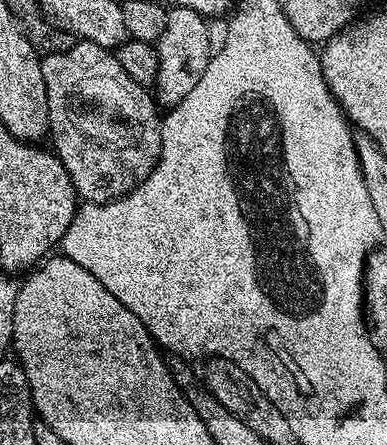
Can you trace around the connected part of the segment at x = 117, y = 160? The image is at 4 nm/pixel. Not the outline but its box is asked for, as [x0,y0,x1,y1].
[42,40,162,205]

